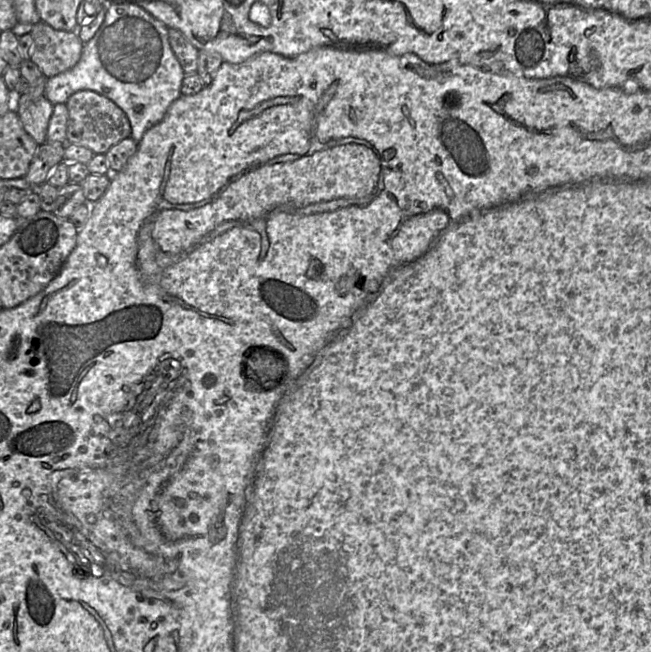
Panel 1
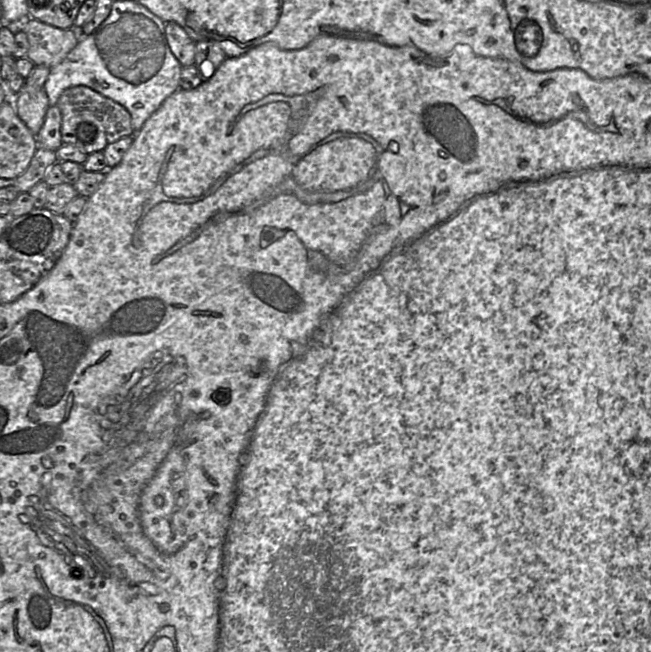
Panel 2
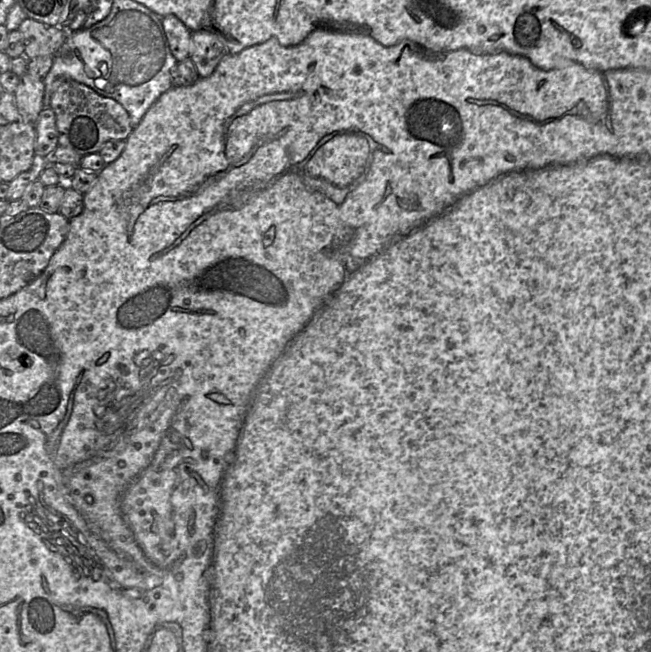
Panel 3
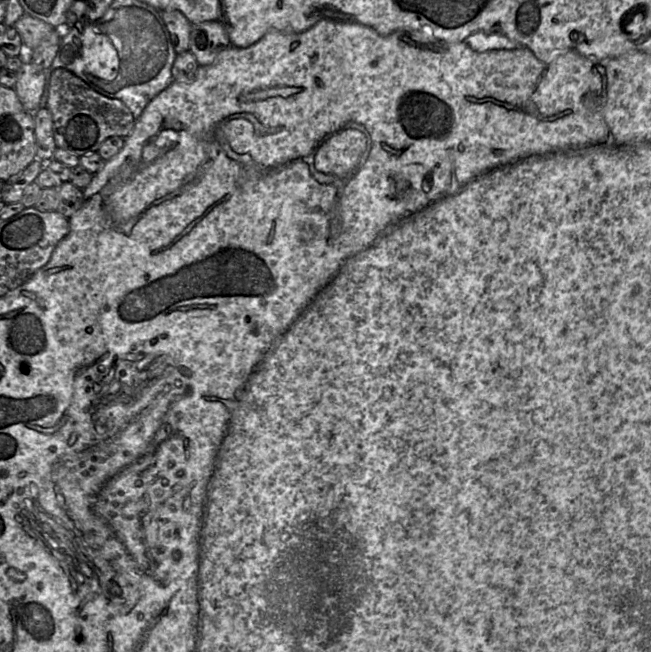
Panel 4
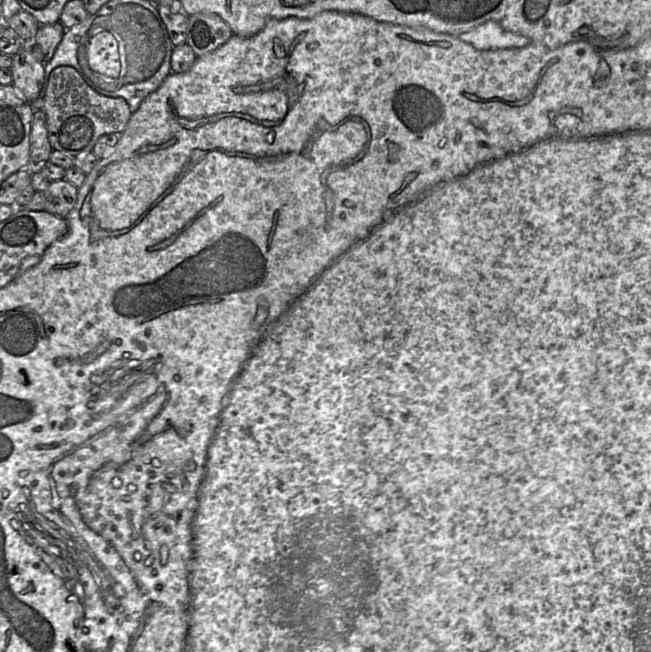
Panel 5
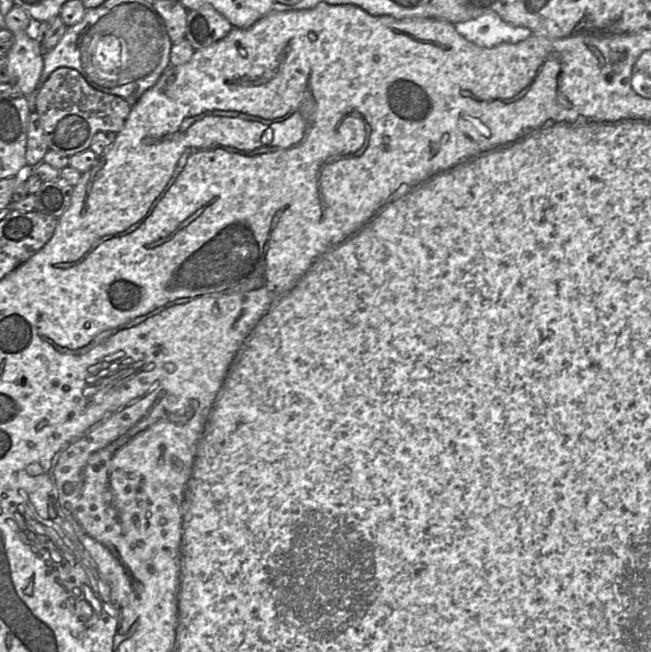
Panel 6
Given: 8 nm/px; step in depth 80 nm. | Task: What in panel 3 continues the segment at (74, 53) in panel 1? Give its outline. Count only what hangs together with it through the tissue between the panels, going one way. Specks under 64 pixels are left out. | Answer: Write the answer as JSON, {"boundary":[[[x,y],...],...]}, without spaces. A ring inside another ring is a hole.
{"boundary":[[[28,17],[20,24],[18,31],[24,39],[24,57],[27,60],[55,56],[68,35],[65,27],[53,27]]]}

